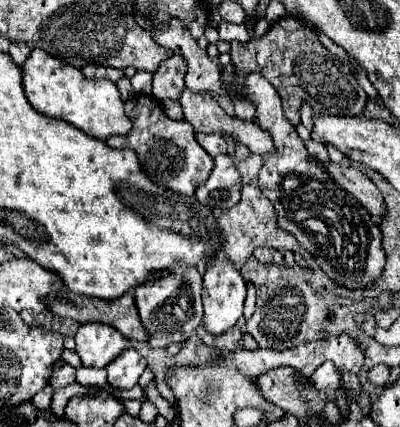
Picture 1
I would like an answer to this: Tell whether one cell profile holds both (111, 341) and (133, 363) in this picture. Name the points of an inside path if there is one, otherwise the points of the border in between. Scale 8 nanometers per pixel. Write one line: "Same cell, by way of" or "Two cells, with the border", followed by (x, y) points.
Two cells, with the border (106, 369), (106, 366), (108, 366), (108, 364), (110, 364), (112, 360), (117, 359), (117, 357), (121, 357), (122, 352), (125, 352), (129, 347)

